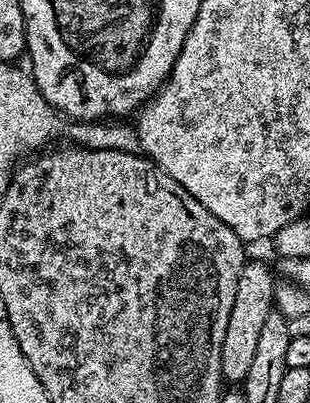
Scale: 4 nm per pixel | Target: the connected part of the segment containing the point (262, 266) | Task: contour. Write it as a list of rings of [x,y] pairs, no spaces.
[[[243,263],[236,281],[236,301],[232,301],[232,313],[228,317],[228,333],[224,333],[222,346],[223,380],[243,379],[252,369],[252,357],[256,357],[256,348],[260,341],[260,332],[268,313],[275,311],[274,289],[276,280],[266,263]]]

